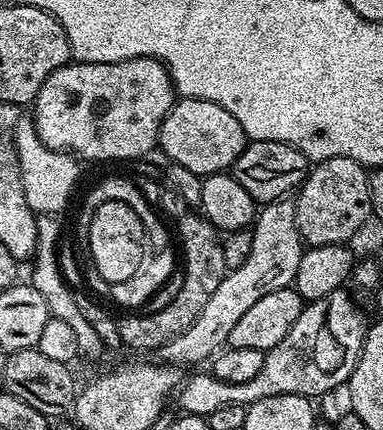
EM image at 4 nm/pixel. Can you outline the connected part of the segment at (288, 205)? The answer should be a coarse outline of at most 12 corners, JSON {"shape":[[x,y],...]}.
{"shape":[[292,199],[260,205],[251,254],[199,318],[158,348],[201,364],[267,294],[290,287],[303,241]]}

